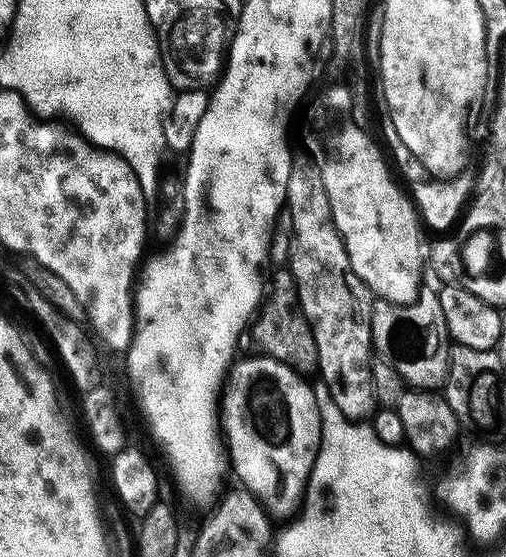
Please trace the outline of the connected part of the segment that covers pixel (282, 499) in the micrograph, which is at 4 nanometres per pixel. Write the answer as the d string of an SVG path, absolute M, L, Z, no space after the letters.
M257 353L254 356L254 359L238 358L230 367L219 396L219 426L231 471L241 482L238 484L265 503L266 510L272 516L292 516L305 498L305 487L309 484L309 475L313 472L317 451L321 448L321 418L313 383L269 355Z

